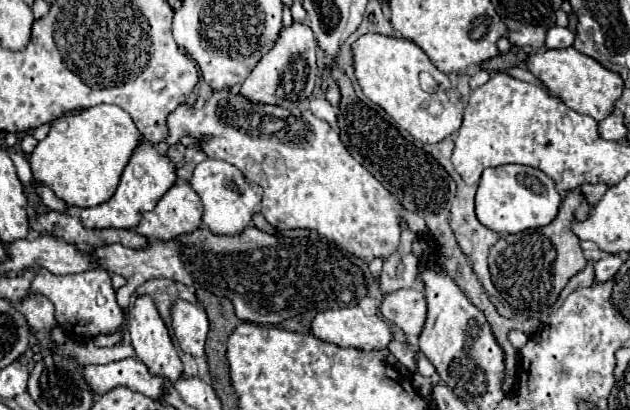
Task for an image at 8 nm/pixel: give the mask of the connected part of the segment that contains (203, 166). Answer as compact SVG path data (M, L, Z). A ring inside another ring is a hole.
M205 160L197 164L191 178L191 188L203 202L203 224L215 234L239 234L251 222L251 216L261 202L259 188L247 184L245 176L225 160Z

